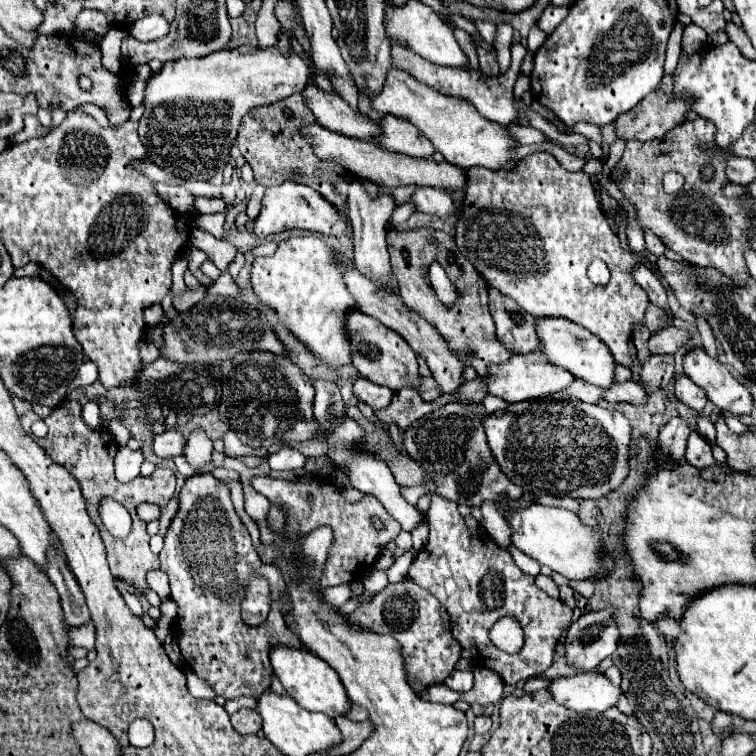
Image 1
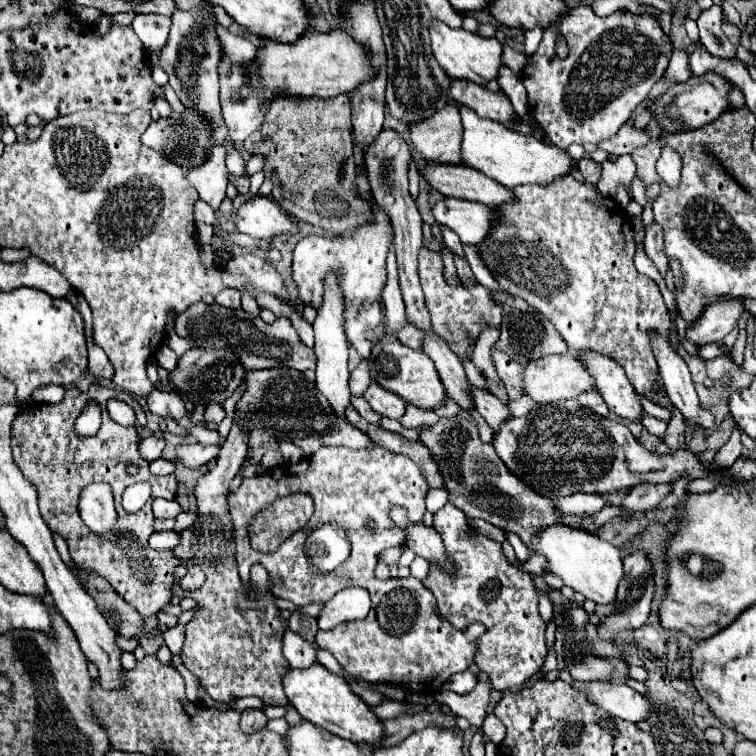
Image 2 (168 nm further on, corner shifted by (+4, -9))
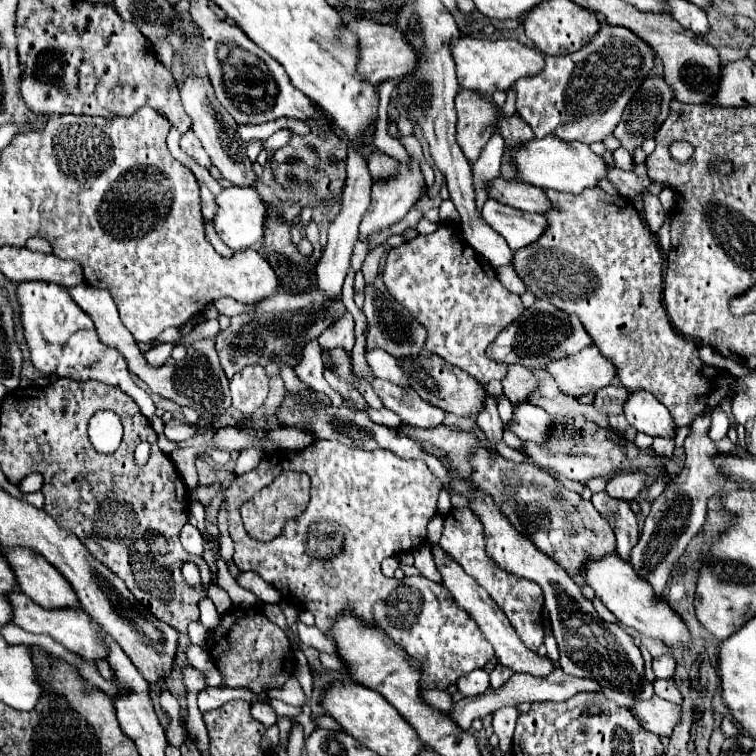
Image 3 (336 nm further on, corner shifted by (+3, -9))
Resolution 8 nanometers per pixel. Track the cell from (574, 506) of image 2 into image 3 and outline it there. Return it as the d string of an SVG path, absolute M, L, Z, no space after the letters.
M619 473L607 485L607 493L611 497L623 499L623 501L631 501L641 491L643 481L645 481L645 477L641 473Z

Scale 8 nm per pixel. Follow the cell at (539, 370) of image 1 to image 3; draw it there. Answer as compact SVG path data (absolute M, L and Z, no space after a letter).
M595 345L585 347L577 355L557 359L545 369L565 393L571 395L589 395L595 393L617 377L617 371L605 355Z

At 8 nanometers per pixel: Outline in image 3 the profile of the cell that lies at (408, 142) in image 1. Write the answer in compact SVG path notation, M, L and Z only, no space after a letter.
M461 89L457 99L457 143L469 163L475 163L481 147L495 131L499 107L477 91Z

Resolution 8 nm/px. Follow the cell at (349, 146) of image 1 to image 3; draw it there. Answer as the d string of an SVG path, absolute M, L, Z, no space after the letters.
M497 177L489 187L489 197L529 213L547 213L551 209L551 201L547 199L545 189L519 179L507 181Z

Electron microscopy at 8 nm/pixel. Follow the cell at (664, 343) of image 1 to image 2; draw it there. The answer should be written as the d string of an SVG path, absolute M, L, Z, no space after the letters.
M722 301L708 305L696 323L686 327L686 339L694 347L702 347L706 343L724 339L734 327L738 317L744 313L740 301Z

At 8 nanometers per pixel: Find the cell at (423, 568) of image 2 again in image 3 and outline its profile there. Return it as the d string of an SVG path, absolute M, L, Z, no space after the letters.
M423 543L421 547L413 549L413 557L415 557L415 567L421 571L421 575L425 575L431 581L441 581L441 573L439 573L439 569L435 565L429 543Z

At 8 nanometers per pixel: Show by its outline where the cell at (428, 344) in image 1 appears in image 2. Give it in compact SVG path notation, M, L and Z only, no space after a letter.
M472 385L468 391L470 391L470 399L472 399L472 403L474 403L474 411L480 413L480 415L484 417L484 421L486 421L492 429L500 427L500 423L510 417L510 411L508 411L506 403L500 403L500 401L498 401L494 395L490 395L488 391L482 391L482 389L474 387L474 385Z

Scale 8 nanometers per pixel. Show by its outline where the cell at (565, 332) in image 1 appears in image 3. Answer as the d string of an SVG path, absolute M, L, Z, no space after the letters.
M635 391L625 403L625 417L627 421L641 433L651 437L667 437L675 439L677 425L665 405L661 405L653 395L647 391Z

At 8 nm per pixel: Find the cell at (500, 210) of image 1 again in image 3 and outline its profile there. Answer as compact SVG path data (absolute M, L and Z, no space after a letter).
M599 187L579 195L559 191L547 191L547 195L553 203L553 209L545 213L549 227L537 243L517 251L513 267L537 299L549 301L565 313L575 313L581 319L593 343L607 359L611 359L617 367L617 379L629 391L653 393L665 407L669 407L677 427L689 425L703 409L707 409L707 405L713 409L721 401L731 401L739 391L745 391L745 385L737 377L699 359L699 341L675 333L663 305L665 255L657 235L649 231L629 199L611 197Z

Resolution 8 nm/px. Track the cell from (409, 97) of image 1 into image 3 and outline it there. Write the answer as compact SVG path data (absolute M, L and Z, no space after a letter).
M549 135L543 139L533 139L523 147L507 153L517 163L519 179L527 183L535 183L537 187L543 187L543 189L583 193L589 187L597 187L601 179L607 179L609 163L601 155L595 155L585 143L565 143Z

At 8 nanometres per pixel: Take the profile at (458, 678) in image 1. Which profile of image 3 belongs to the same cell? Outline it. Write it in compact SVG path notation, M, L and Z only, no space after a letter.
M475 669L469 675L461 677L457 681L457 687L463 695L473 697L473 695L481 695L483 691L489 689L489 673L485 669Z

